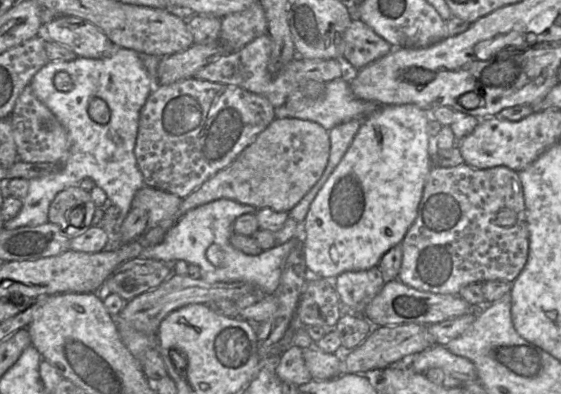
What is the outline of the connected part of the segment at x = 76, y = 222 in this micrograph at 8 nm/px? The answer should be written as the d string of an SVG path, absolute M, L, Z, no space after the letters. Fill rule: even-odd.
M78 185L60 191L49 207L48 221L57 224L65 234L72 238L83 234L90 226L97 206L87 192Z

